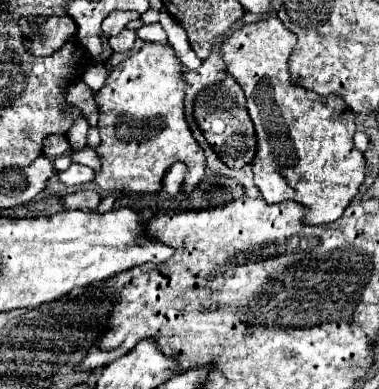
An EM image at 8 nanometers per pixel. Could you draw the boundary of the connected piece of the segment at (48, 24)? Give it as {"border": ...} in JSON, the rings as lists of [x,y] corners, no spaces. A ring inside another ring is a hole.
{"border":[[[52,16],[52,18],[34,18],[34,26],[26,20],[18,20],[24,32],[24,48],[32,56],[52,56],[64,46],[76,32],[78,26],[70,16]]]}

